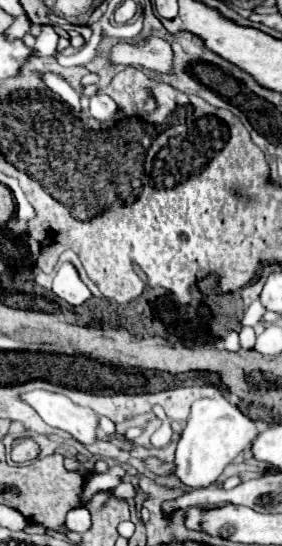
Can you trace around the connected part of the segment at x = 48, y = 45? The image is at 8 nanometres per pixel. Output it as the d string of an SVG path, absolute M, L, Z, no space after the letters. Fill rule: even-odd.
M41 26L41 36L37 38L35 46L33 46L33 54L35 56L53 56L55 48L57 48L59 36L55 34L53 26Z

